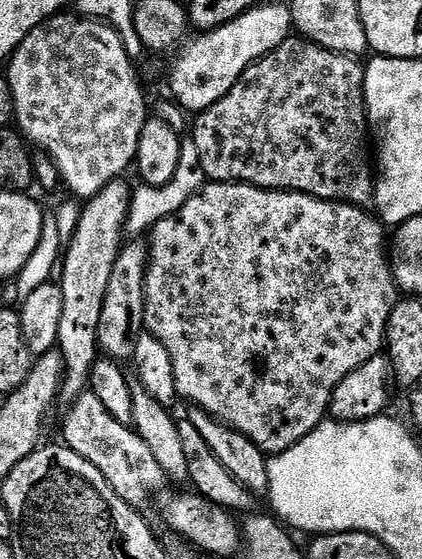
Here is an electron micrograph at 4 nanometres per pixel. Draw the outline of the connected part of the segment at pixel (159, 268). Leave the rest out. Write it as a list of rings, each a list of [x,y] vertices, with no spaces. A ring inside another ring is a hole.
[[[220,181],[204,185],[175,214],[161,218],[148,234],[148,261],[144,285],[146,299],[142,308],[142,321],[148,333],[156,340],[160,340],[160,344],[164,344],[164,348],[168,348],[168,356],[172,360],[172,376],[176,380],[176,388],[178,389],[178,398],[182,400],[187,398],[191,402],[189,404],[191,407],[200,409],[206,414],[211,414],[224,426],[231,426],[233,430],[240,432],[248,440],[252,440],[252,444],[256,444],[270,456],[283,454],[285,450],[295,446],[304,436],[311,434],[327,417],[330,409],[330,397],[336,388],[336,384],[340,384],[340,380],[344,380],[344,376],[348,376],[348,372],[360,368],[360,364],[372,360],[372,356],[376,356],[383,349],[386,340],[388,316],[392,316],[392,308],[400,298],[400,291],[394,285],[394,271],[390,268],[388,234],[385,234],[387,231],[384,229],[383,223],[373,213],[370,213],[371,215],[366,213],[370,212],[360,206],[349,206],[346,202],[330,202],[326,198],[313,198],[310,194],[295,194],[292,190],[261,190],[258,186],[248,186],[245,182]]]

